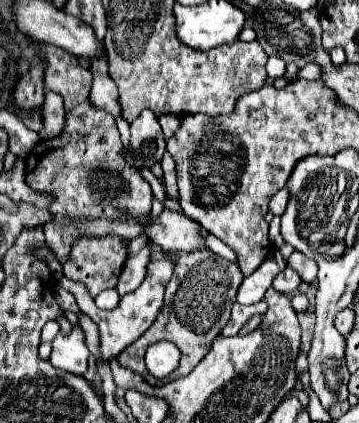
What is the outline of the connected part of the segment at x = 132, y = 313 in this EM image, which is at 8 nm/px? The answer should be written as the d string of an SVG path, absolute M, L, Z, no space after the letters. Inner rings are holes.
M150 241L148 245L150 245L150 251L152 251L152 253L150 253L150 263L148 263L144 281L140 283L138 289L134 289L132 293L126 293L126 295L120 299L118 307L114 307L112 311L102 311L102 309L98 309L96 303L94 303L94 299L92 299L92 295L88 293L88 289L84 289L84 287L86 287L84 283L80 283L80 281L70 281L70 279L66 279L66 277L60 281L60 287L64 287L66 291L70 291L70 293L76 297L78 307L98 325L98 329L100 329L100 349L102 349L104 359L110 359L112 355L118 355L126 345L130 345L132 341L136 341L136 339L154 323L156 315L160 313L160 309L162 309L162 305L164 305L166 283L172 279L174 267L176 267L174 255L172 255L170 251L166 251L166 249L162 249L160 245L152 243L152 241Z

